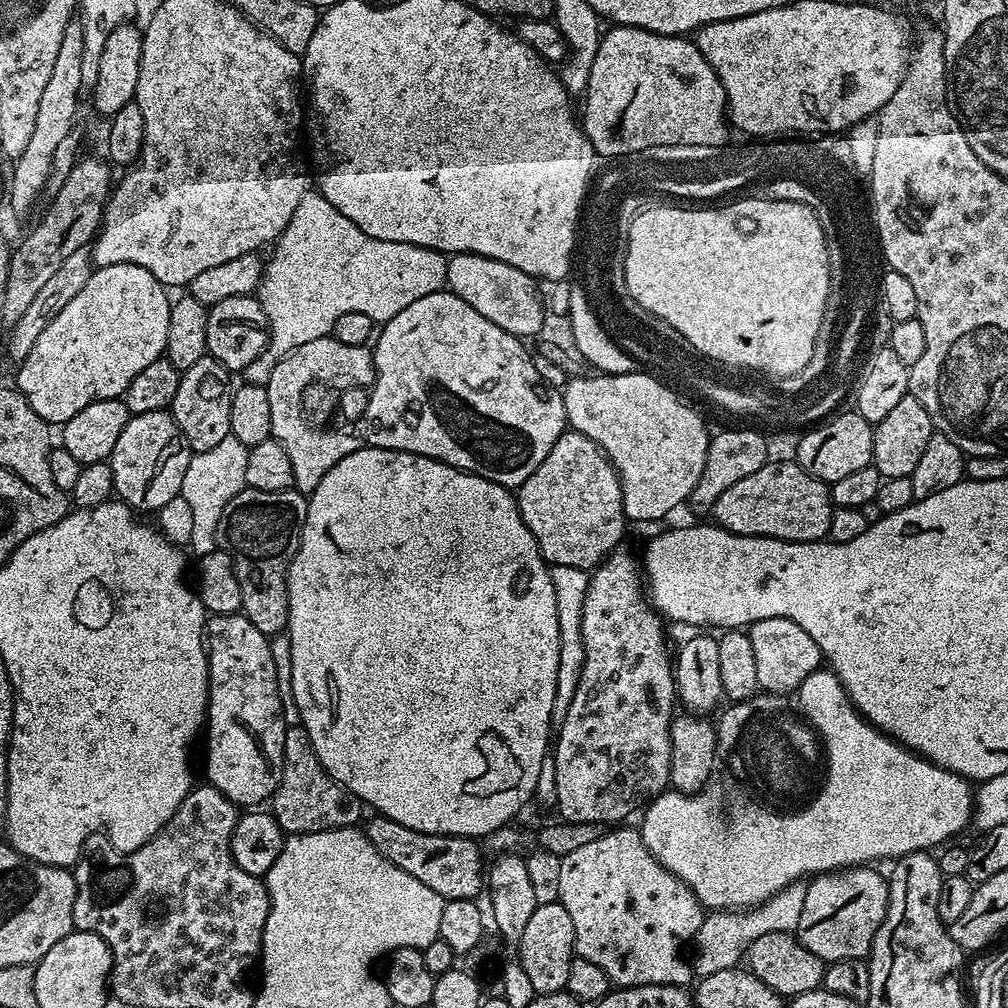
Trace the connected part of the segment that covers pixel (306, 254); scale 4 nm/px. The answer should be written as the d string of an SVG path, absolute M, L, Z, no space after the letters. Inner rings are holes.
M309 190L302 202L298 202L286 230L275 240L271 252L258 289L258 299L268 319L268 344L244 368L243 379L250 384L267 385L274 366L283 356L289 356L298 346L306 346L306 342L314 342L314 338L332 335L334 322L338 322L342 314L366 314L373 322L383 322L418 302L418 298L445 291L447 285L449 257L445 253L406 242L370 238L370 234L350 222L346 214L334 210L318 190Z

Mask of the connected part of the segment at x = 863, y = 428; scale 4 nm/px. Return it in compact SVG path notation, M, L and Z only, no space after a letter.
M855 410L838 415L809 427L804 433L809 432L801 438L794 456L795 463L806 469L814 478L825 482L842 478L853 470L862 470L862 466L872 463L873 425Z

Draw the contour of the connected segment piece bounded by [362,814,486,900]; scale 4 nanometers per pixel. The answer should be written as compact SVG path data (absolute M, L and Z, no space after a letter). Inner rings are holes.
M379 814L373 815L373 817L368 825L366 825L367 823L363 825L362 831L374 846L374 850L378 850L378 854L382 854L382 858L394 862L394 866L398 866L398 870L406 870L406 874L418 878L418 882L422 882L422 886L430 886L430 890L434 890L434 894L438 894L443 900L470 900L479 897L479 892L481 894L486 884L486 860L484 862L480 857L480 848L476 845L479 843L475 839L467 836L426 834L418 830L410 830L410 826L402 826Z

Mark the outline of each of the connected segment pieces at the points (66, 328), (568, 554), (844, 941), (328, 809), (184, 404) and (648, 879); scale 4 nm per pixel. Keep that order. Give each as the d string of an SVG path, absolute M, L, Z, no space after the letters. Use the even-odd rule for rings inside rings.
M133 264L96 268L86 286L82 286L82 290L74 294L74 299L58 313L58 318L54 318L54 322L42 330L28 357L15 369L15 387L24 395L26 402L34 406L34 414L38 414L50 426L63 426L70 422L70 418L74 418L78 410L86 410L90 402L123 397L135 376L141 370L146 370L150 362L165 355L171 309L169 289L160 284L150 270L142 270L142 266Z
M571 430L565 432L554 442L550 454L542 458L542 466L522 482L515 493L516 504L522 514L522 522L534 534L549 565L560 568L588 568L595 569L611 552L621 547L620 539L624 536L624 502L620 489L620 476L616 468L609 462L603 450L586 434L578 434Z
M875 867L838 868L807 881L802 916L794 935L825 965L839 960L864 960L872 950L872 939L888 909L888 880L872 868Z
M289 726L284 743L282 778L270 798L270 811L285 834L325 832L359 825L362 801L337 782L318 762L310 734L302 726ZM272 804L272 805L271 805ZM360 820L360 821L359 821Z
M205 354L194 366L183 369L178 382L178 394L170 409L178 430L186 438L193 453L205 452L218 446L222 438L232 434L230 430L230 402L234 391L233 373L224 368L213 356Z
M616 826L605 831L604 835L594 838L594 842L586 842L586 846L578 846L578 850L570 850L570 854L559 857L560 869L556 872L556 892L558 903L561 904L570 914L574 922L574 942L576 943L575 955L586 958L586 962L594 962L606 974L606 978L613 985L621 988L637 988L638 986L654 986L665 984L666 986L678 986L679 988L691 985L694 980L693 965L686 959L684 961L684 947L691 945L698 934L699 927L706 915L706 909L700 899L694 895L689 888L679 880L670 870L661 866L650 854L650 850L642 842L639 831L635 827Z

